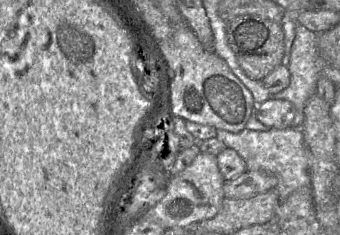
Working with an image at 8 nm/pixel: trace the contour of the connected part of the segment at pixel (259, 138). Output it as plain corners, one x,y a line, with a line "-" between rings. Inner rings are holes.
301,128
268,129
253,131
243,129
239,133
231,133
217,129
216,138
226,148
235,150
245,161
246,171
260,171
277,178
275,187
281,201
302,187
311,187
309,174
309,150

